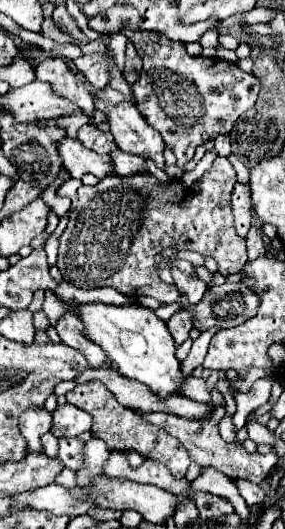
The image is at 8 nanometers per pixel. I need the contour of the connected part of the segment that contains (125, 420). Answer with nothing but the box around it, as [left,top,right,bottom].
[66,381,192,477]

